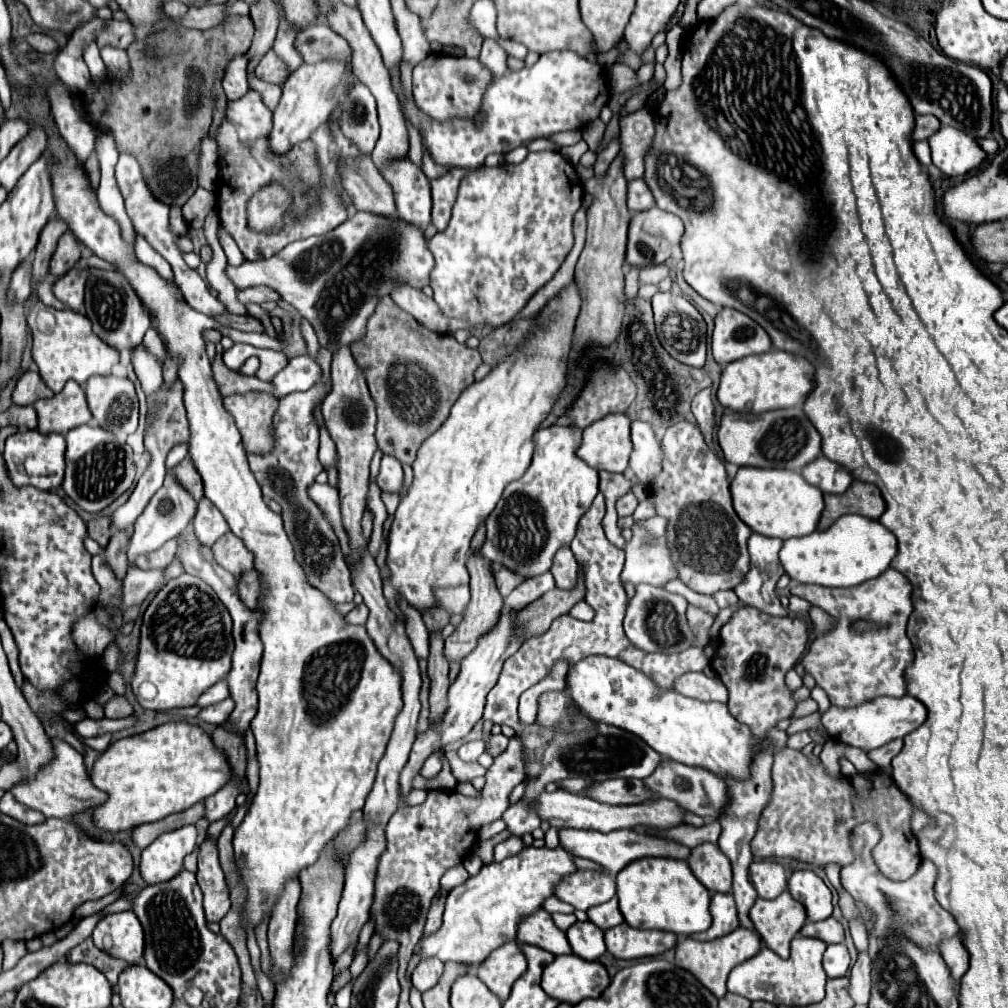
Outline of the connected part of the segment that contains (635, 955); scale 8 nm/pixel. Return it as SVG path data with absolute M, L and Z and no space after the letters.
M627 923L611 927L605 931L607 951L619 959L641 959L655 957L675 947L677 935L669 931L645 931L633 929Z

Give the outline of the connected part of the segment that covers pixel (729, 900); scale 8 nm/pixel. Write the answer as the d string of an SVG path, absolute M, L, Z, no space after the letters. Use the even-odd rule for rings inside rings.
M715 893L711 897L709 911L711 911L711 917L713 917L711 927L703 933L695 933L695 935L689 935L689 937L697 939L697 941L711 941L711 939L723 937L723 935L727 935L727 933L731 933L739 927L735 901L729 893Z

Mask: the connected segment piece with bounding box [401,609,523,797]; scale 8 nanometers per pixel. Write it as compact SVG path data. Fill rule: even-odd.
M505 609L501 613L501 619L497 621L497 627L493 627L493 631L485 633L483 639L477 641L477 647L465 655L465 659L461 661L461 669L459 669L459 675L455 677L453 685L449 687L449 709L447 713L443 715L443 719L429 727L423 735L419 735L413 743L413 749L411 749L411 755L409 755L409 761L407 765L403 767L401 771L401 797L405 797L409 791L411 791L411 781L415 775L419 775L419 769L423 767L423 761L439 747L445 747L447 743L455 741L455 739L461 739L465 737L473 725L481 719L483 715L483 707L485 707L485 697L487 693L491 691L491 687L497 683L497 677L501 673L501 667L505 663L505 659L509 655L513 655L513 651L517 651L523 643L523 637L515 633L517 627L513 627L513 619L517 615L505 615Z

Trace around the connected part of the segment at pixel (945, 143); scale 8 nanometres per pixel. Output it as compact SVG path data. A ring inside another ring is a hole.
M943 125L929 137L933 165L949 177L963 177L981 167L987 153L979 143L955 127Z

